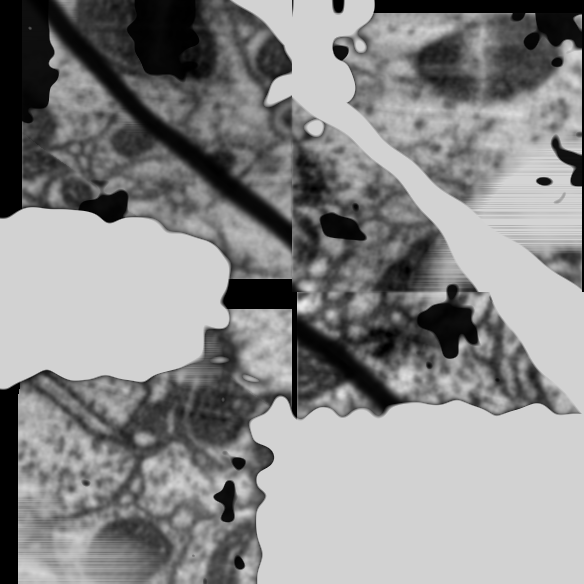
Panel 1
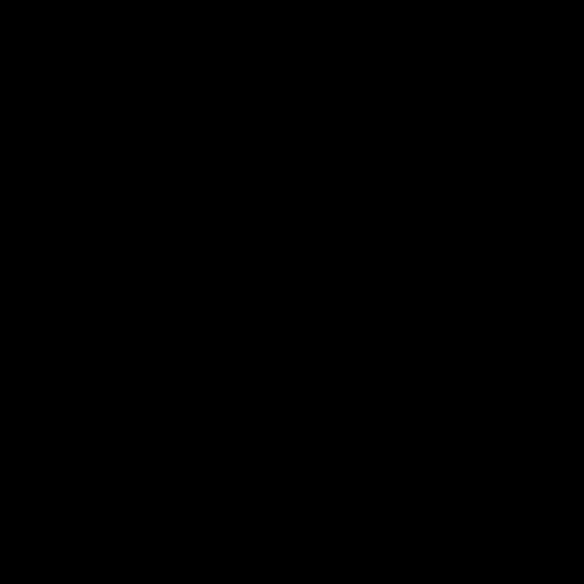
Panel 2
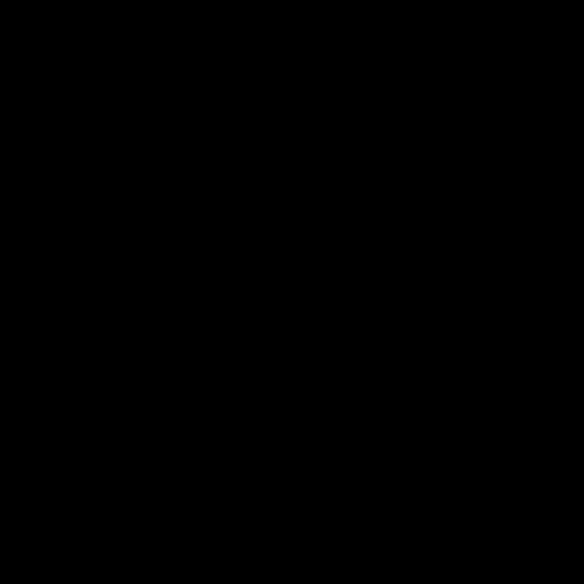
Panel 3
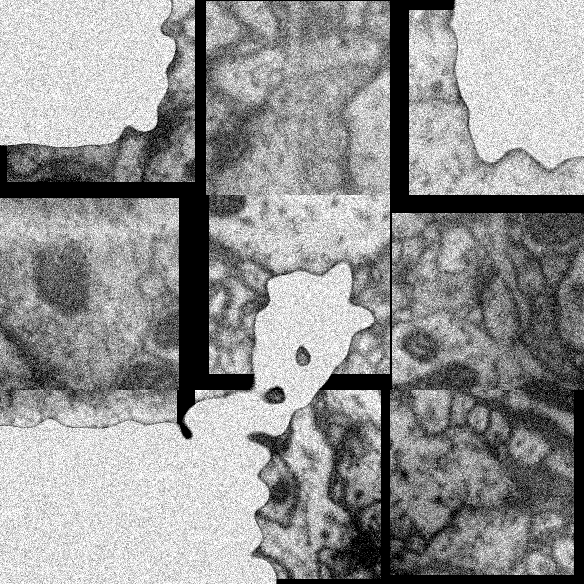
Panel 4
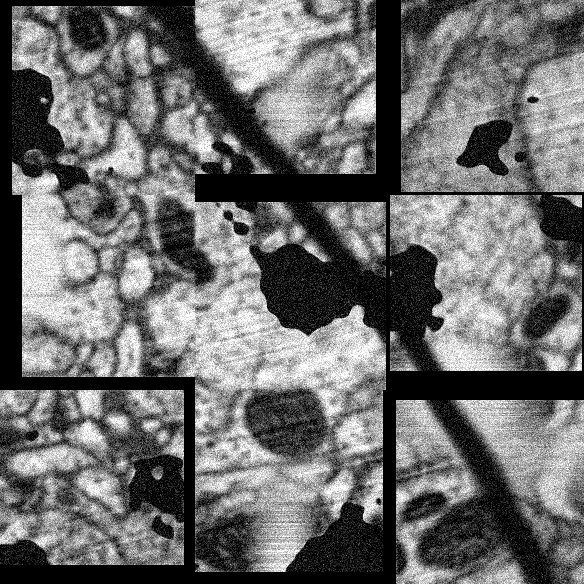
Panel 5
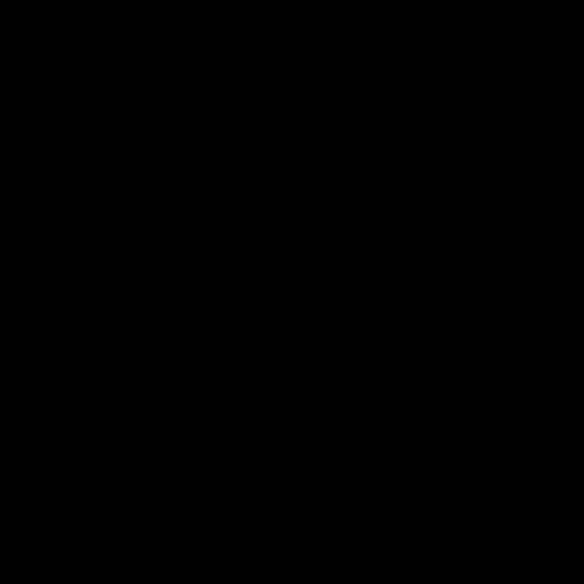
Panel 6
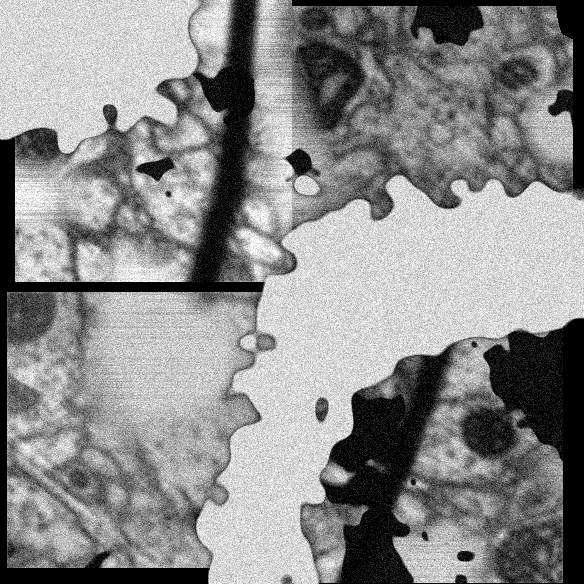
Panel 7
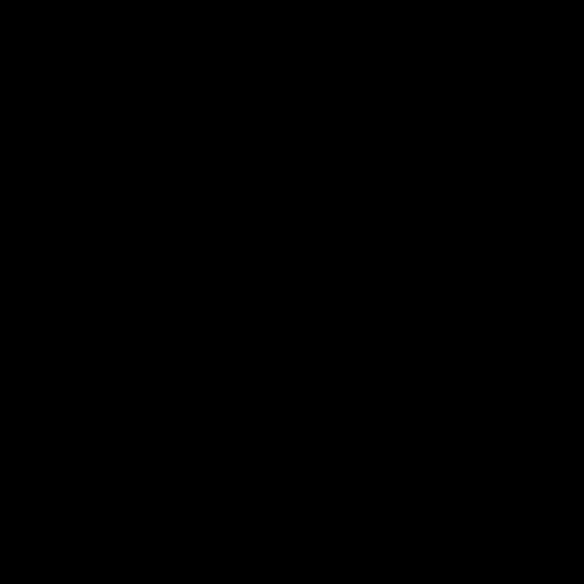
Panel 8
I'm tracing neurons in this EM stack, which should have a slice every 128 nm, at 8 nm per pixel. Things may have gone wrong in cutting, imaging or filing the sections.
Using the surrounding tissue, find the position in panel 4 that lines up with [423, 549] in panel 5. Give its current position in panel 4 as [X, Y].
[401, 387]

